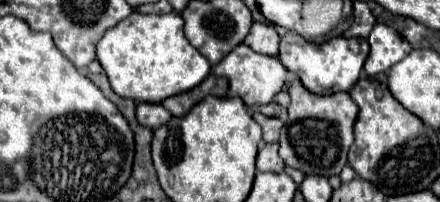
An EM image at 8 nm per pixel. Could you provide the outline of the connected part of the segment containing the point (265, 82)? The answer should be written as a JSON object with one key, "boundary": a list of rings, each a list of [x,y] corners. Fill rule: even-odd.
{"boundary":[[[246,44],[236,46],[228,56],[224,56],[224,60],[214,66],[214,74],[228,78],[228,80],[230,80],[228,96],[238,96],[238,98],[242,98],[246,106],[272,102],[274,96],[280,92],[280,88],[282,88],[282,86],[286,84],[286,80],[288,80],[288,70],[282,66],[280,58],[266,56],[266,54],[258,54],[258,52],[254,52],[252,48],[248,48]]]}

